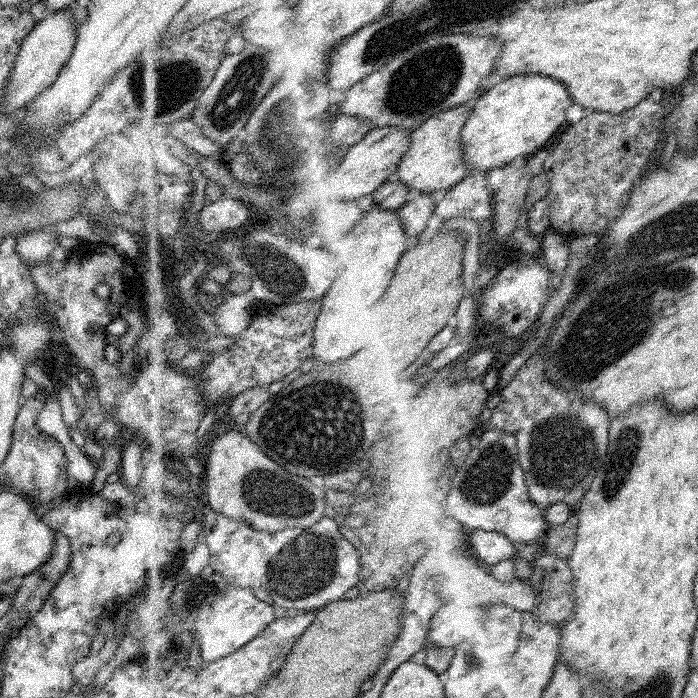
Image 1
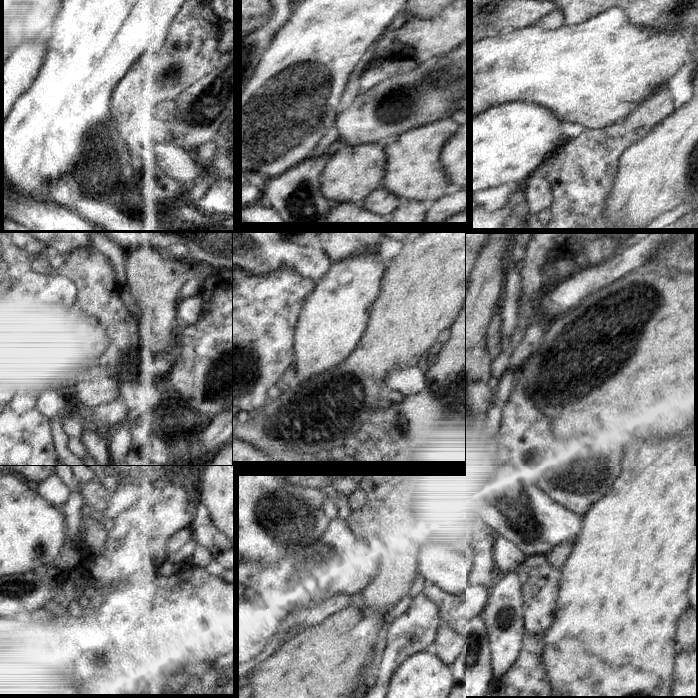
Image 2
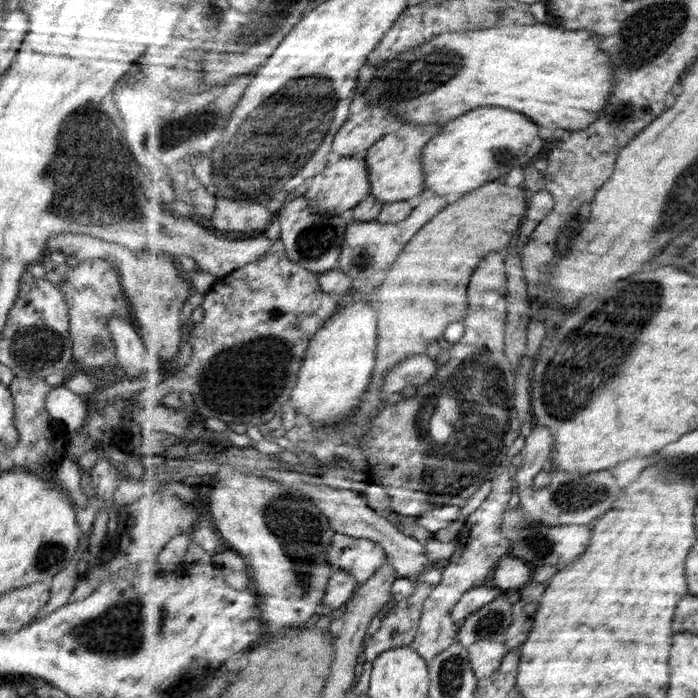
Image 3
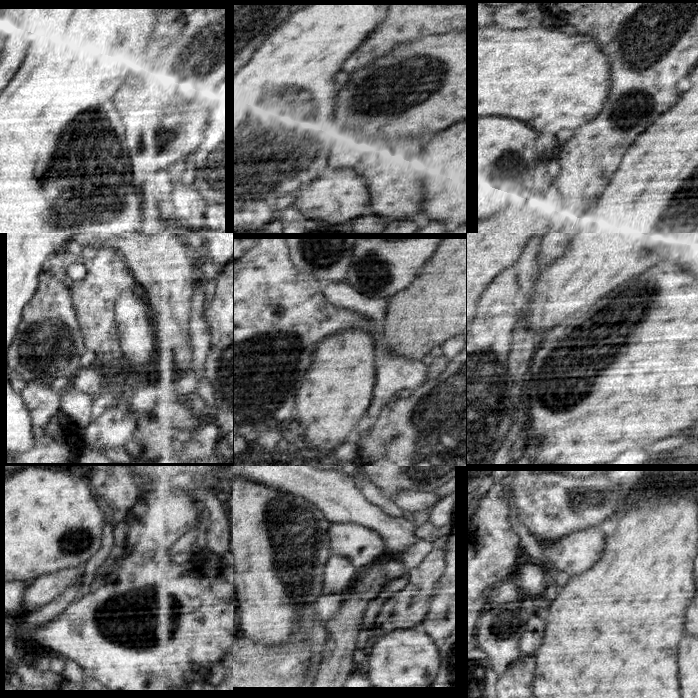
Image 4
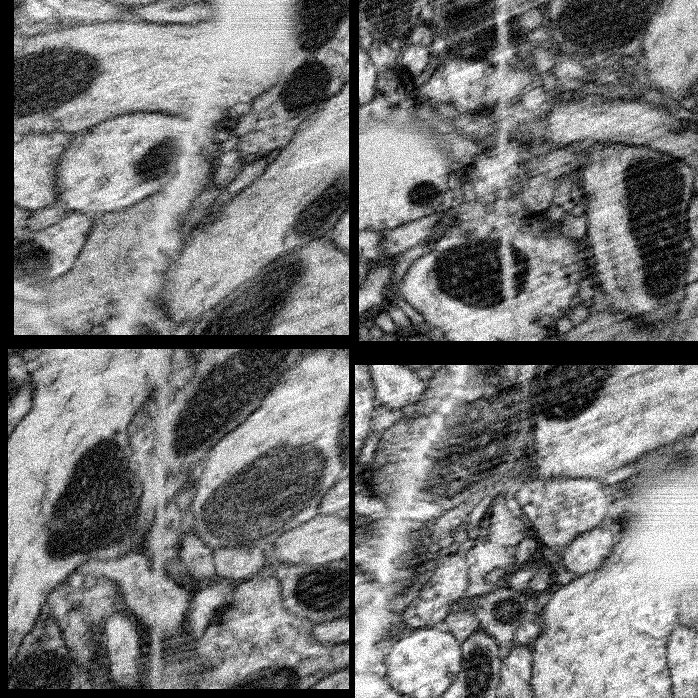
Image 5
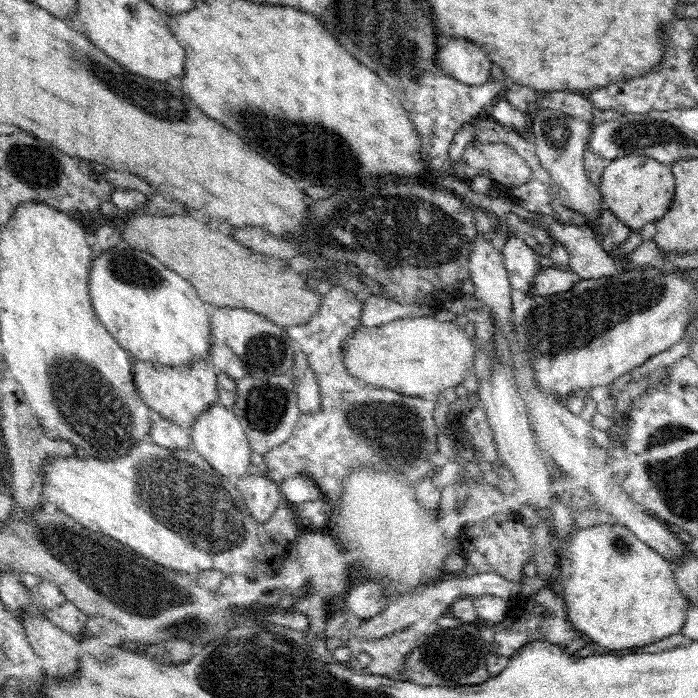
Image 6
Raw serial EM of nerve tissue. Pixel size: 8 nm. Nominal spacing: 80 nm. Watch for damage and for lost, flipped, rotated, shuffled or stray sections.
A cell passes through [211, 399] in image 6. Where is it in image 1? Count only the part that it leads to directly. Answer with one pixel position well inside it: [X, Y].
[435, 158]

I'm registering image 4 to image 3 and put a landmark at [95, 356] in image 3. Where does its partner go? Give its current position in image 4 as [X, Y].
[107, 354]

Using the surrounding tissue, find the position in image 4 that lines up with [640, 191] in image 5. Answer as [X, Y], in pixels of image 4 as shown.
[282, 537]

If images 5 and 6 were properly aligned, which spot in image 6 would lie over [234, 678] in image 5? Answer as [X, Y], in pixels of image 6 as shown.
[367, 461]

